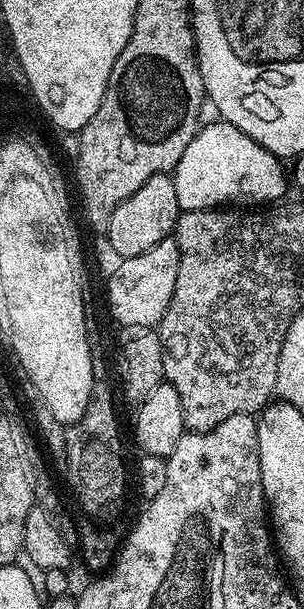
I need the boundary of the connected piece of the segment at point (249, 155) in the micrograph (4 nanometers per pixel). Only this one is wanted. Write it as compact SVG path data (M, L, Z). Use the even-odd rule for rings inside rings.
M217 122L206 126L199 126L198 132L192 137L188 149L184 149L184 157L176 164L172 178L176 185L176 201L182 211L213 211L223 205L230 205L235 199L235 204L246 205L272 205L283 198L288 185L288 175L282 172L283 160L277 159L268 149L264 149L252 137L240 133L236 125Z

